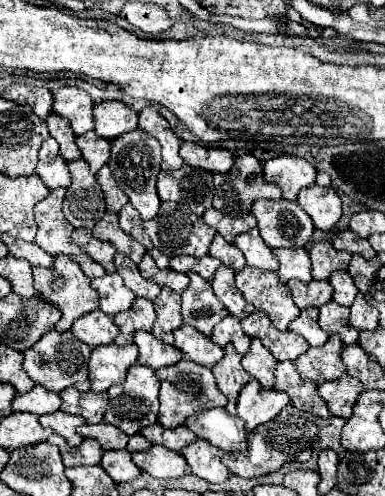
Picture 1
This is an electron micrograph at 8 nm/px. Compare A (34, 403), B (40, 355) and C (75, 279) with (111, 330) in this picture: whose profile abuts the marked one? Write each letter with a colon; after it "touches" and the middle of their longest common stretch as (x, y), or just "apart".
A: apart
B: touches (80, 340)
C: touches (81, 316)

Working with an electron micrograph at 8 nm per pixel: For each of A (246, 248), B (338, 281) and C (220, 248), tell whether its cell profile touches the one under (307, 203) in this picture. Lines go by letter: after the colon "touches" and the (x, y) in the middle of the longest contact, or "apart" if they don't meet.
A: apart
B: apart
C: apart

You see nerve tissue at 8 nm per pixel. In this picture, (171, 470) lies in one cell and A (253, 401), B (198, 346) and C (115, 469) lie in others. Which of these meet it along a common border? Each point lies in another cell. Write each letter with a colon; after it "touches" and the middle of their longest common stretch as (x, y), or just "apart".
A: apart
B: apart
C: touches (135, 464)

